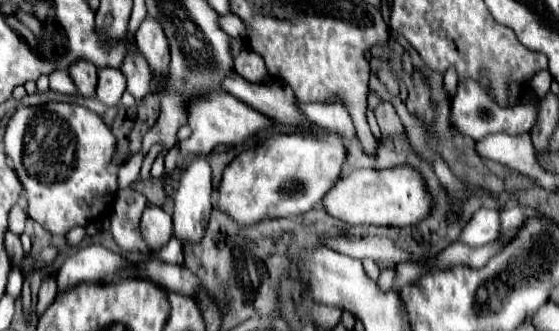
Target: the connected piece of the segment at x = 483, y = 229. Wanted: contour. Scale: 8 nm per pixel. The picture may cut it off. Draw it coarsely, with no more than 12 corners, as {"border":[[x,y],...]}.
{"border":[[481,209],[462,231],[462,241],[482,247],[500,235],[495,210]]}

